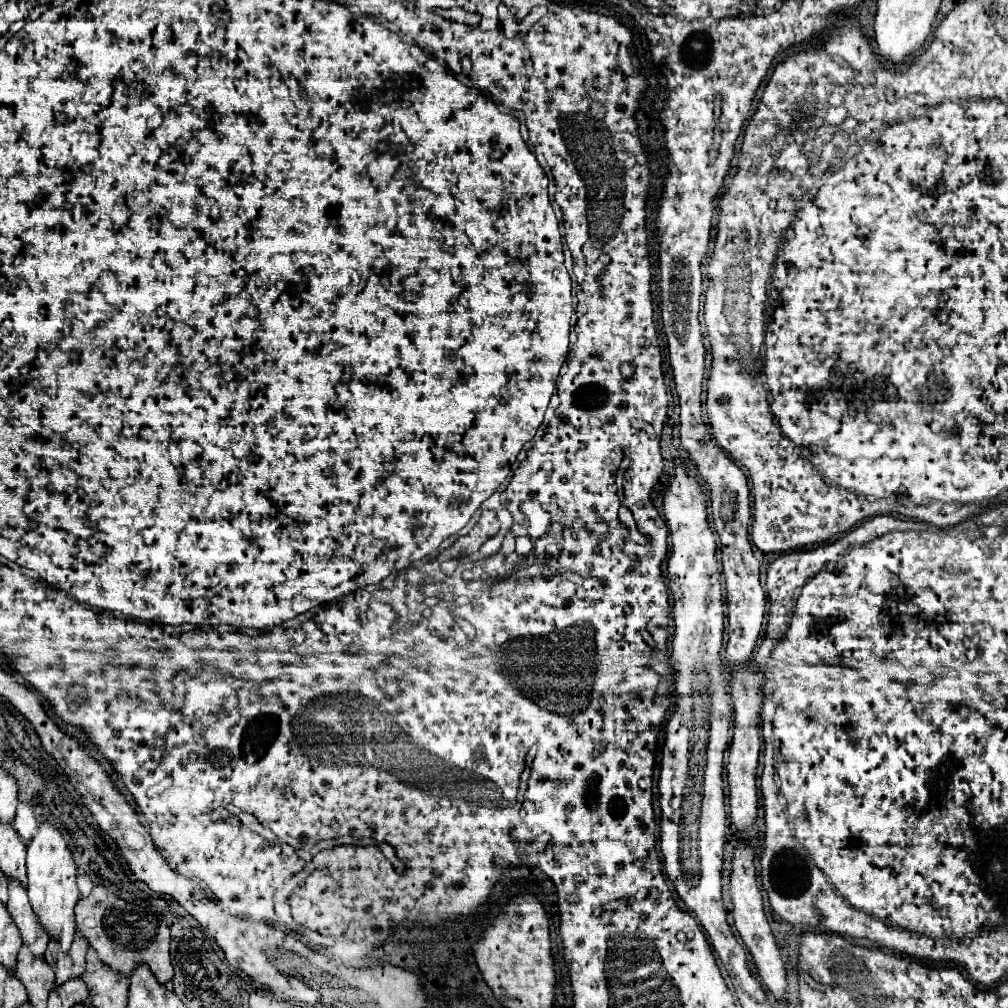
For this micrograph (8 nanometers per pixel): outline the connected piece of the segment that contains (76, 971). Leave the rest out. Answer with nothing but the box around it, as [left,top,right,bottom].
[44,937,88,983]

